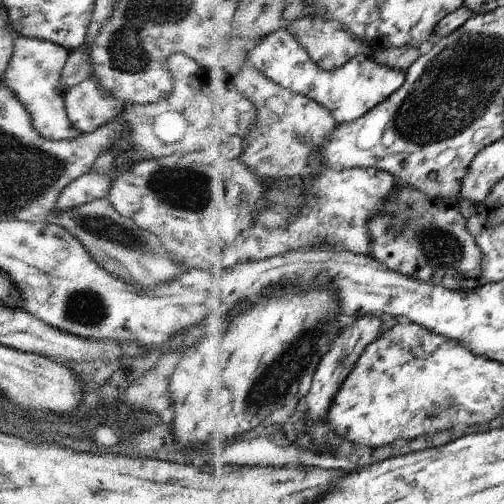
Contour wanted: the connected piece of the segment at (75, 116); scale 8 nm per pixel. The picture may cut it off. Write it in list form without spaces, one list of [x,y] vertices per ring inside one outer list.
[[[94,75],[68,89],[64,95],[68,120],[82,135],[121,116],[125,106],[130,104],[113,97]]]

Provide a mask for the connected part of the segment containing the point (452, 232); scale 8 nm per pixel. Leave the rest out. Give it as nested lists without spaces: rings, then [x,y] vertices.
[[[414,185],[403,186],[403,190],[398,193],[400,195],[394,195],[387,201],[387,208],[374,220],[369,222],[373,234],[373,254],[378,260],[383,261],[385,265],[388,265],[389,269],[393,271],[404,273],[406,276],[420,279],[427,283],[436,283],[439,285],[446,285],[449,289],[460,291],[463,289],[465,293],[468,291],[477,291],[481,286],[484,286],[487,282],[483,277],[483,252],[479,249],[479,245],[475,243],[474,237],[471,232],[468,232],[466,220],[462,214],[462,200],[455,201],[452,199],[445,199],[444,197],[431,197],[424,194],[418,187]]]

